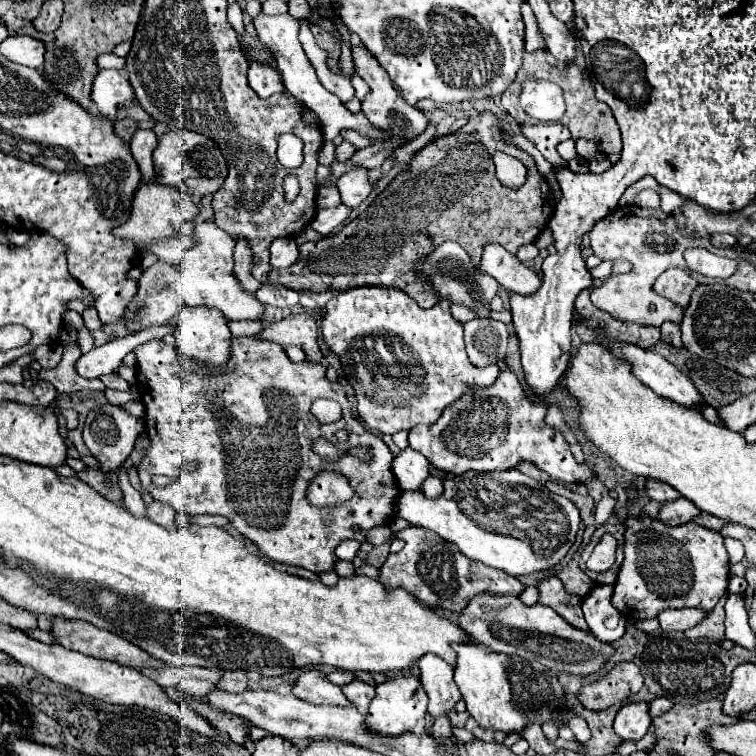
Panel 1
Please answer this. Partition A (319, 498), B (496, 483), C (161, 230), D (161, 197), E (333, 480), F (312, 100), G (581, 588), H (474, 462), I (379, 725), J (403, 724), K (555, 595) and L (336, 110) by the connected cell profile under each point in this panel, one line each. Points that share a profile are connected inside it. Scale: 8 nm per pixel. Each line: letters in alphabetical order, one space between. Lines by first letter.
A E
B
C D
F L
G
H
I J
K

